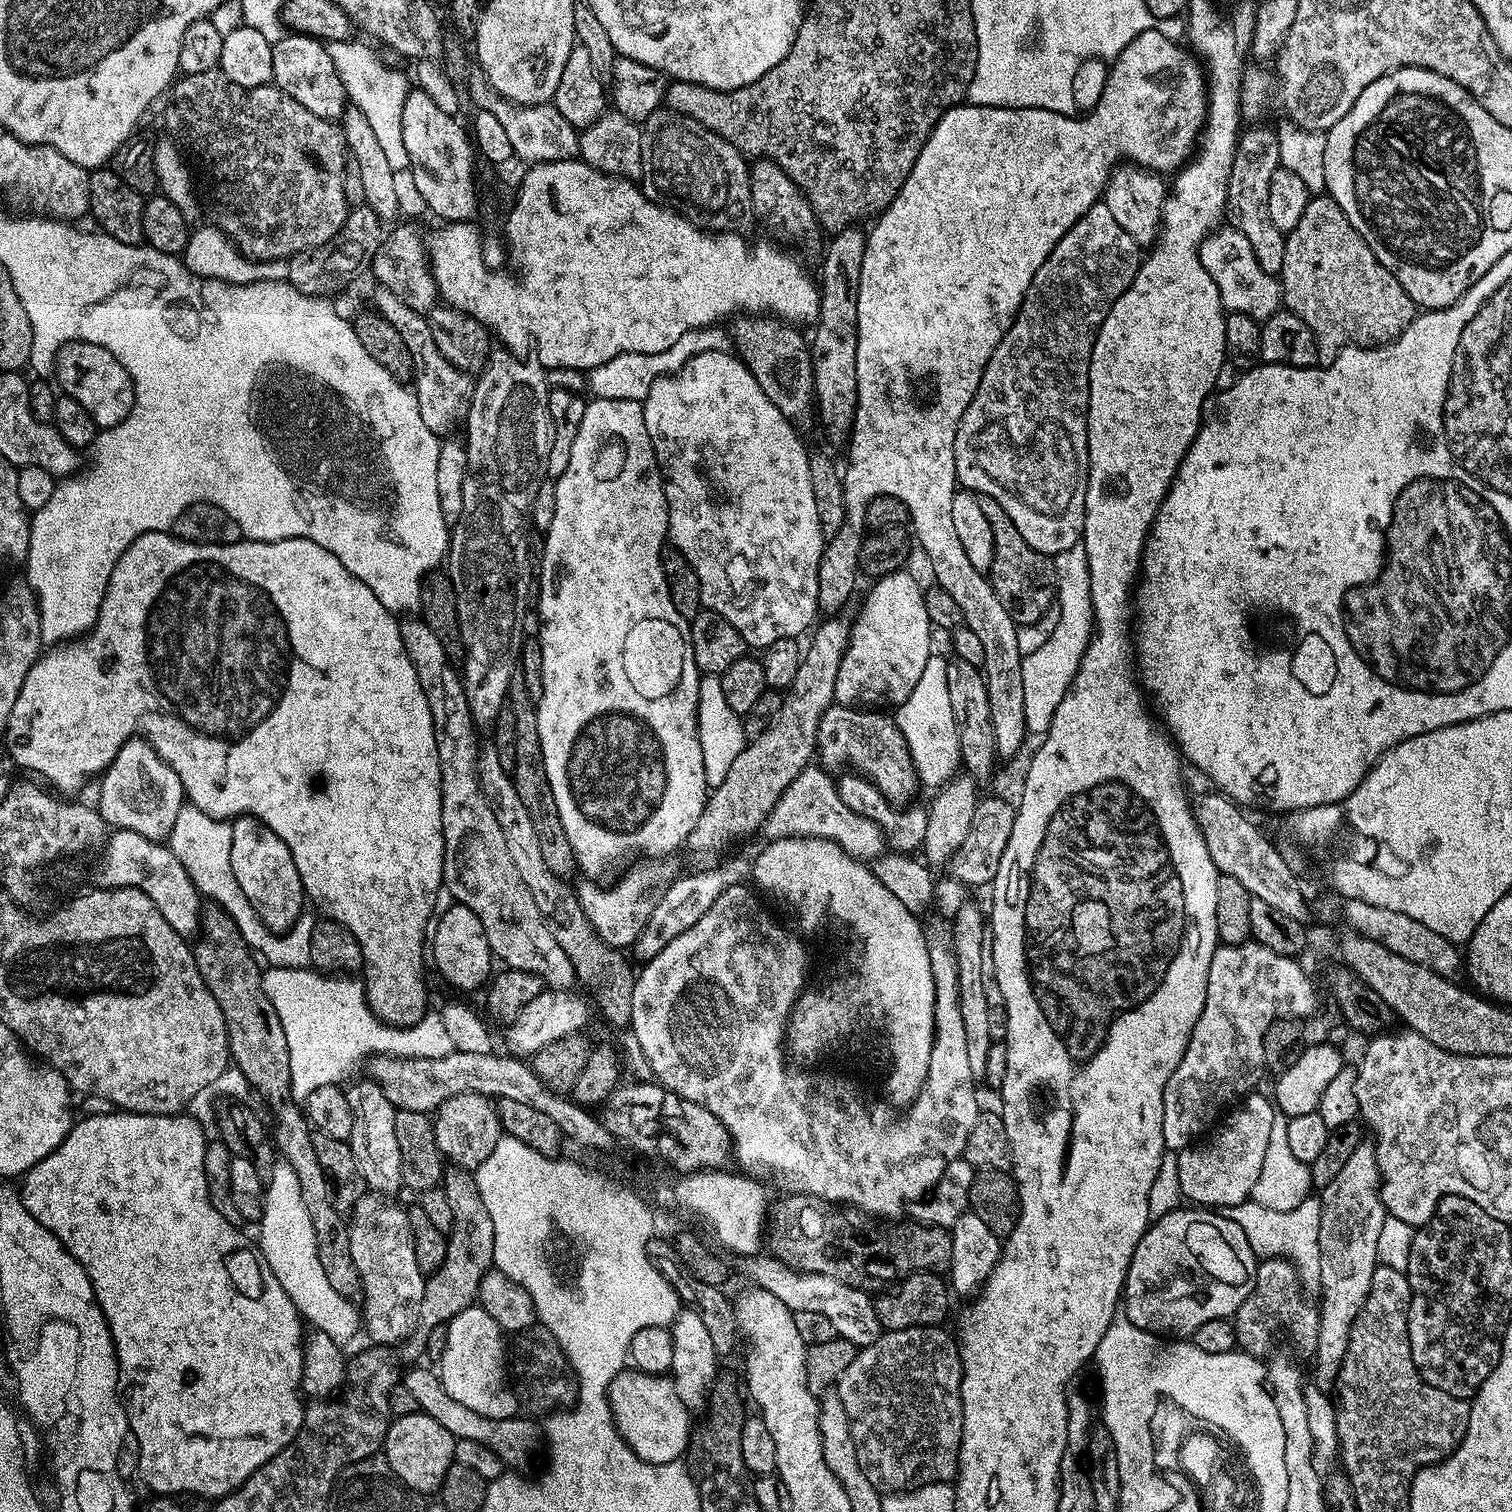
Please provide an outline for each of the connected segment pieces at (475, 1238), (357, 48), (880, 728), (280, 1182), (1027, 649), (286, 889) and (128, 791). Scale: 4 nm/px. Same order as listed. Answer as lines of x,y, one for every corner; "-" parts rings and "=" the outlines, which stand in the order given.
455,1166
444,1173
442,1187
446,1199
450,1202
450,1210
454,1210
454,1226
447,1233
448,1245
446,1258
439,1270
425,1279
422,1306
418,1306
416,1329
403,1341
404,1356
408,1362
416,1362
424,1356
426,1338
434,1326
442,1326
453,1320
462,1310
473,1307
477,1303
482,1286
482,1278
494,1265
494,1222
482,1202
482,1194
476,1185
475,1175
471,1171
=
334,40
327,45
330,62
334,62
334,70
338,78
342,78
344,93
353,107
366,116
370,127
374,130
379,149
387,157
394,170
395,197
400,207
399,215
404,218
425,215
428,212
426,198
422,198
418,186
414,183
414,174
408,167
406,142
402,142
402,106
406,106
406,98
410,91
410,80
403,76
396,66
389,66
380,59
377,49
371,43
356,44
352,40
=
833,703
818,722
816,756
825,769
847,766
872,781
889,802
904,806
918,789
912,755
904,736
891,715
880,710
861,710
856,706
=
283,1158
277,1159
274,1174
267,1181
264,1190
264,1213
258,1221
260,1253
266,1258
270,1270
274,1270
274,1278
286,1290
286,1294
300,1311
301,1317
315,1331
330,1334
334,1342
342,1346
352,1340
362,1328
362,1312
353,1301
342,1298
322,1270
322,1262
318,1262
318,1246
314,1242
314,1226
310,1223
310,1213
306,1211
306,1202
302,1202
302,1189
298,1187
298,1174
294,1174
294,1166
290,1166
=
1083,543
1070,546
1054,557
1056,565
1055,606
1046,610
1038,622
1018,627
1018,650
1022,657
1022,690
1026,694
1024,731
1029,737
1048,735
1054,710
1066,696
1066,690
1078,674
1078,666
1092,637
1092,603
1090,602
1090,570
1086,566
=
256,816
235,817
231,826
230,866
234,878
238,878
238,886
242,886
242,894
250,898
252,912
272,932
292,928
301,912
305,911
306,897
298,866
294,866
286,842
282,842
282,838
278,838
278,834
=
147,739
126,741
114,762
104,769
100,782
98,811
105,825
134,830
134,834
142,834
142,838
161,842
171,837
178,810
186,803
184,787
178,774
149,746

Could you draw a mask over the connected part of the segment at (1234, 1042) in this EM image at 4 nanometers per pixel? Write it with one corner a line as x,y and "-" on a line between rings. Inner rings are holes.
1255,942
1220,944
1217,947
1210,962
1210,978
1206,982
1206,1002
1202,1006
1202,1014
1190,1034
1182,1062
1178,1062
1174,1074
1170,1074
1164,1087
1162,1138
1165,1149
1186,1148
1197,1138
1203,1137
1221,1119
1220,1108
1235,1105
1259,1085
1256,1083
1260,1075
1266,1072
1264,1035
1275,1020
1312,1018
1317,1015
1316,988
1300,962
1290,956
1274,954
1274,950
1266,950
1266,946

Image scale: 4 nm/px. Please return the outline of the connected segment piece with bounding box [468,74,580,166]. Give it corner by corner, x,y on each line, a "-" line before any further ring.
476,74
469,86
468,92
472,95
472,100
477,105
479,111
494,114
498,122
502,122
502,127
506,129
506,135
510,137
513,157
518,161
525,160
525,165
545,164
546,162
558,162
559,160
573,159
579,153
580,140
578,130
562,114
558,114
555,103
529,104
521,106
519,104
509,104
489,86
483,75

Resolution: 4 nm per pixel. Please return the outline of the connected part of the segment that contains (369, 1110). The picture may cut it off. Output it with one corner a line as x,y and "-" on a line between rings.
365,1078
357,1084
351,1084
347,1085
346,1091
350,1110
354,1110
354,1130
350,1141
354,1162
358,1162
364,1183
373,1193
396,1194
392,1192
401,1191
404,1182
402,1153
398,1151
398,1137
394,1130
398,1109
392,1105
390,1098
386,1098
382,1086
378,1086
375,1080

